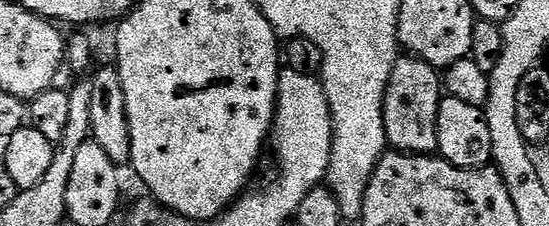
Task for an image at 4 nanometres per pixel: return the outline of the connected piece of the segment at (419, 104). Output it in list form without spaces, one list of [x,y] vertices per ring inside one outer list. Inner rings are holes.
[[[402,55],[392,67],[384,95],[384,127],[386,143],[399,153],[438,153],[438,112],[444,96],[444,81],[439,70],[424,59]]]

